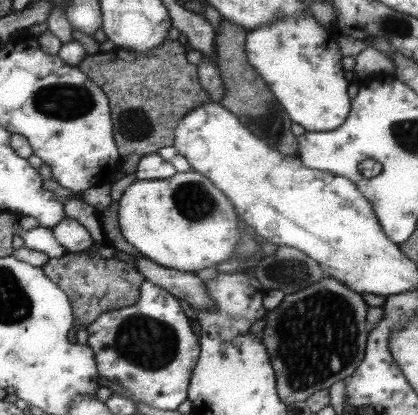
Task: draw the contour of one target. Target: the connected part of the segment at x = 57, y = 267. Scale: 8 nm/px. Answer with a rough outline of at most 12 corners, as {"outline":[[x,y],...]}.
{"outline":[[91,251],[51,259],[43,271],[71,299],[85,329],[135,305],[145,277]]}

